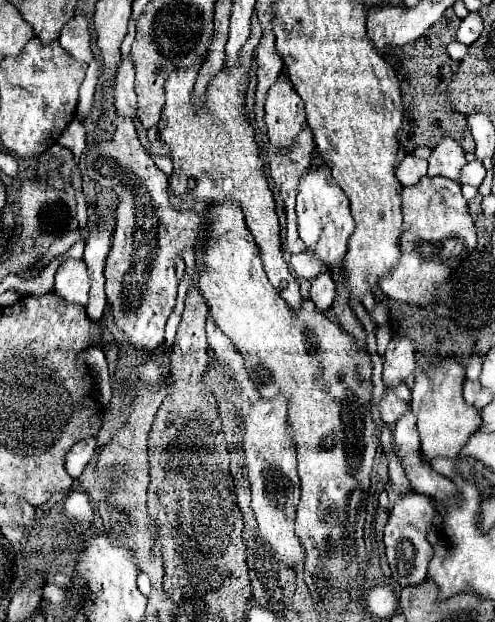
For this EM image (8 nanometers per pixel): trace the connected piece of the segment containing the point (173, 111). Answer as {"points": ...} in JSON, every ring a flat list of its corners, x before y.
{"points":[[252,24,252,34,250,40,246,42,246,48,242,48,242,60,238,60,238,68,234,68,234,72,226,72,224,68,220,70,220,74,210,82,210,88,206,90,206,100,202,102,202,108,210,108,210,116,194,116,194,106,190,104,190,88,194,88,194,80,198,74,198,68,202,66,202,58,188,70,178,70,172,72,170,78,166,80,166,104,160,116,160,138,166,142,166,146,170,148,172,154,172,164,174,170,168,178,168,186,172,190,172,194,176,196,190,196,196,202,204,202,204,204,222,204,222,202,236,202,240,204,244,216,246,216,246,224,250,228,250,232,254,234,254,240,260,248,260,252,264,254,264,270,268,274,268,280,272,282,272,286,278,290,278,294,296,310,302,302,300,296,300,286,298,280,290,274,290,268,286,264,286,260,282,258,282,244,280,244,280,226,278,226,278,216,274,210,274,198,272,192,268,188,268,180,264,176,264,162,260,160,260,150,254,142,254,130,250,128,246,116,244,116,244,94,248,88,248,70,246,64,252,64,252,56,254,56,254,48,258,46,262,38,262,28,260,24]]}

